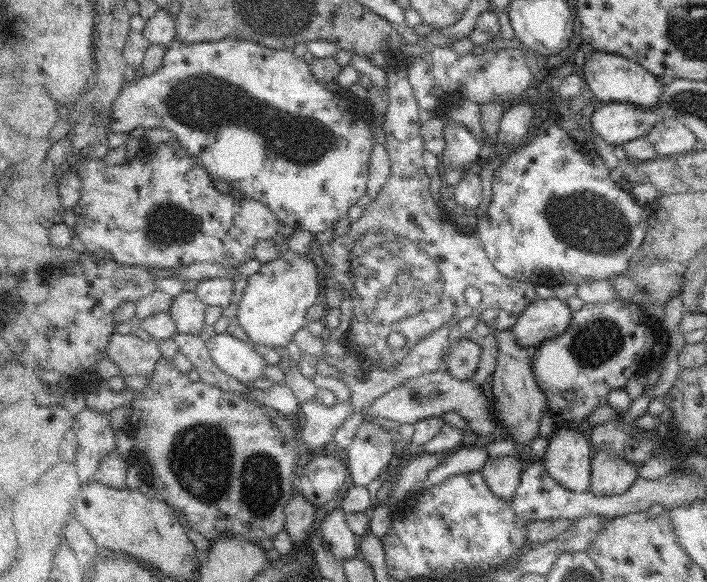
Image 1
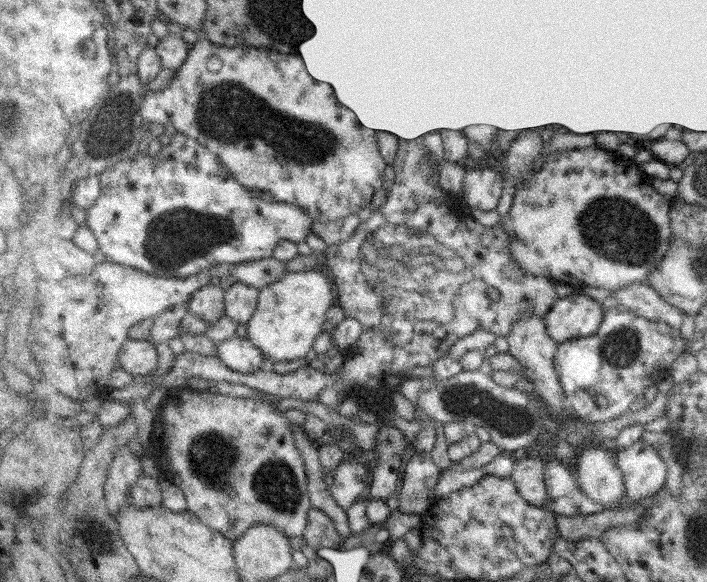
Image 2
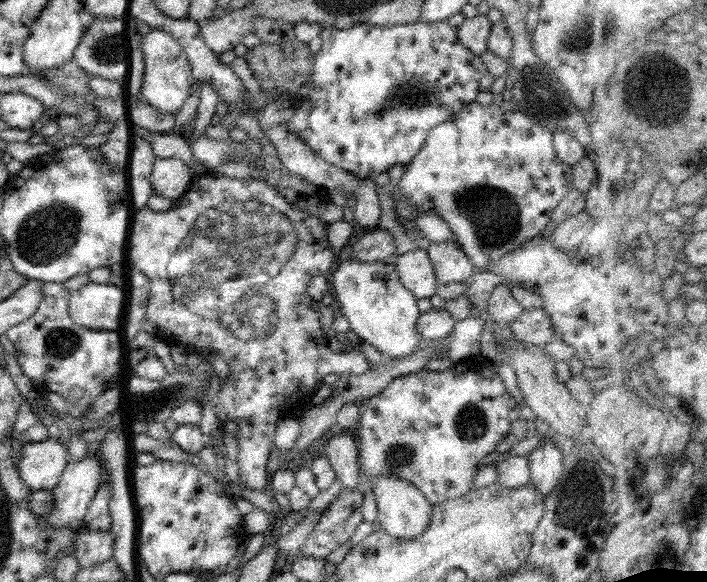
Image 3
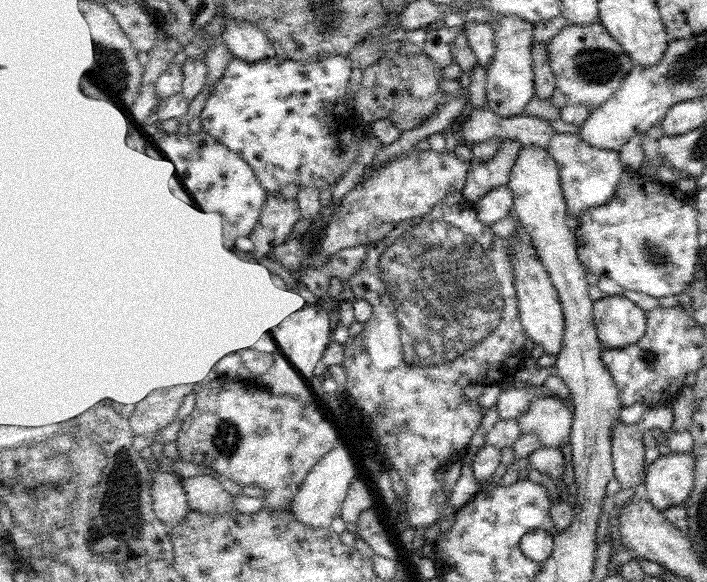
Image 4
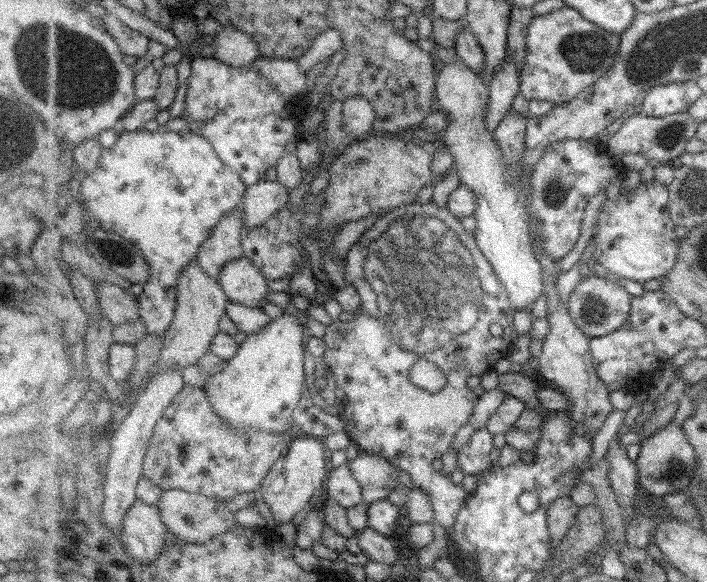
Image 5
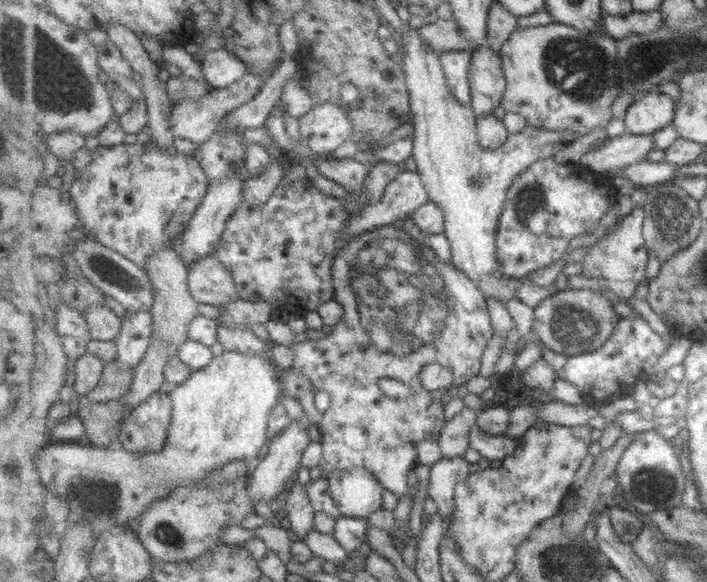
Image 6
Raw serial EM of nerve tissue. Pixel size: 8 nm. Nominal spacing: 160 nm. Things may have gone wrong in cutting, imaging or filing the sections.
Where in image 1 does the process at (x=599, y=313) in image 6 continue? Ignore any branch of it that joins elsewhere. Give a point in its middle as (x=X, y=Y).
(x=548, y=319)

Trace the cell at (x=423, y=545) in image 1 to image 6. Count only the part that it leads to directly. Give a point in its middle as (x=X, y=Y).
(x=496, y=510)

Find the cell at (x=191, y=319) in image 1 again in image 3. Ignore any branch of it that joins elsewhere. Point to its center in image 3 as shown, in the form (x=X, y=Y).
(x=450, y=265)

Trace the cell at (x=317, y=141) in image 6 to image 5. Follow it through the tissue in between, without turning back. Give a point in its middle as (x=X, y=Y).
(x=360, y=116)

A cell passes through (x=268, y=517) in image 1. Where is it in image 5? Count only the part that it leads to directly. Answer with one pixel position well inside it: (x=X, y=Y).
(x=193, y=450)

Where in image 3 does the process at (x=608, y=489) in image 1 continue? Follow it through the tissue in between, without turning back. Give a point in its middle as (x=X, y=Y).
(x=39, y=464)

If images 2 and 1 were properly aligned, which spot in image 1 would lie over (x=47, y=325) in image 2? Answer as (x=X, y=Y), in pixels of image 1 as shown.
(x=27, y=315)

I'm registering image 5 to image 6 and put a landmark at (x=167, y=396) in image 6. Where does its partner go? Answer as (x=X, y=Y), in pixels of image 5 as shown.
(x=194, y=385)

